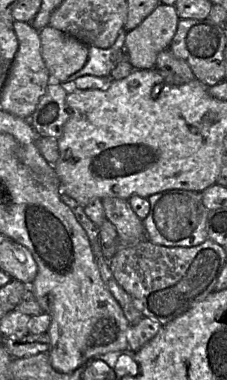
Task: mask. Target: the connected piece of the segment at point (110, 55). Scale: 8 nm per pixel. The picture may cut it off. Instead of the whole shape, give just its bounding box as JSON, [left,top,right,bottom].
[65,30,127,89]

